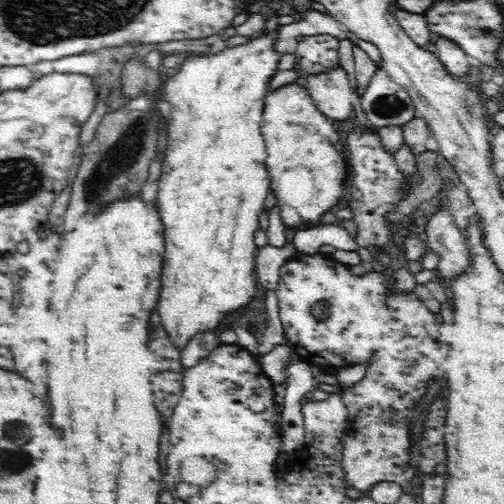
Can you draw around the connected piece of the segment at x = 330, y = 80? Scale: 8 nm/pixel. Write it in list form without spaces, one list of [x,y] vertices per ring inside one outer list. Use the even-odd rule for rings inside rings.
[[[342,67],[320,75],[302,79],[316,108],[330,120],[346,120],[352,114],[353,104],[360,102],[360,96],[350,84],[350,76]]]

